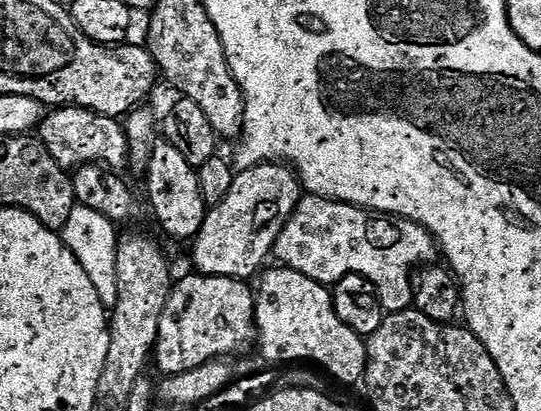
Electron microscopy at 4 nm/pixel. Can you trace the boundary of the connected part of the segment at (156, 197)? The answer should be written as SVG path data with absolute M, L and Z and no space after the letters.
M156 142L151 159L145 168L147 174L147 195L155 210L155 219L163 226L167 235L175 239L194 240L208 213L207 202L201 197L199 172L181 157L181 152L169 142Z

